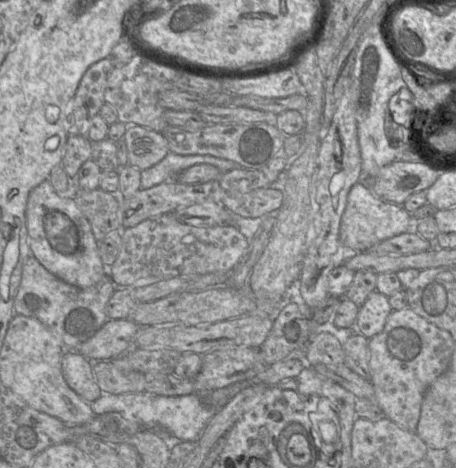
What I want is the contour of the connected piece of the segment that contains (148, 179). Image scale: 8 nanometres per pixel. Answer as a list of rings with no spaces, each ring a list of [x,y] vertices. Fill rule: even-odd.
[[[169,152],[159,163],[141,171],[141,189],[148,189],[176,176],[187,168],[198,164],[210,164],[221,172],[243,168],[237,163],[210,155],[179,155]]]

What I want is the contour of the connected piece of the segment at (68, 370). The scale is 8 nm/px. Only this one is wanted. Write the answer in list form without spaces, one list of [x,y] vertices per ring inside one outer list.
[[[76,350],[63,354],[61,368],[68,386],[87,403],[92,403],[101,396],[102,391],[95,380],[93,367]]]

